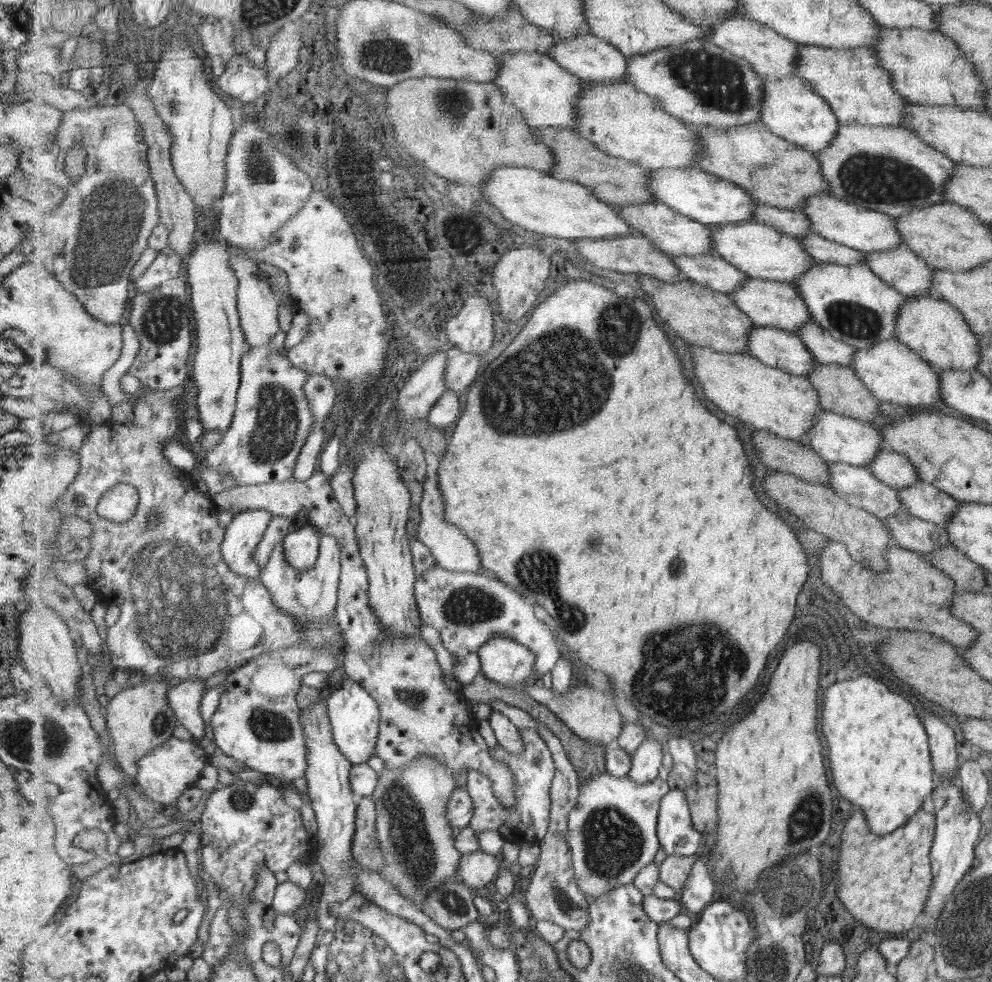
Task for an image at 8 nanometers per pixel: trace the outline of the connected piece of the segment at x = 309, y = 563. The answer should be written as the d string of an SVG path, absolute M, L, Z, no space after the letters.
M312 524L289 533L284 540L286 559L298 571L312 569L320 557L323 534Z

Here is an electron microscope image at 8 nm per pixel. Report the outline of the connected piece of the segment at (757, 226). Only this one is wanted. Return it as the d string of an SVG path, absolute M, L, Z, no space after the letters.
M751 220L739 224L711 225L711 228L714 230L714 254L733 263L752 278L793 283L802 278L817 261L798 237L765 223Z

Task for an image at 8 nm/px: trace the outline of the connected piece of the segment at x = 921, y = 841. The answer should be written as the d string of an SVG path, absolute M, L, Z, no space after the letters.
M862 810L847 819L843 828L843 842L839 846L841 860L839 860L839 878L837 878L837 892L843 904L861 924L877 932L888 933L889 936L902 936L908 931L915 918L921 914L921 906L929 897L932 886L932 870L929 862L929 850L932 848L935 833L935 816L925 810L918 810L904 825L892 830L889 834L877 835L870 826L868 818Z

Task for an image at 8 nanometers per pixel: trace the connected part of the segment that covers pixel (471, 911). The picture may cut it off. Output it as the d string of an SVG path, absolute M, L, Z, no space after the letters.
M456 879L435 889L421 908L437 925L449 932L463 931L467 924L484 919L475 903L472 888Z

